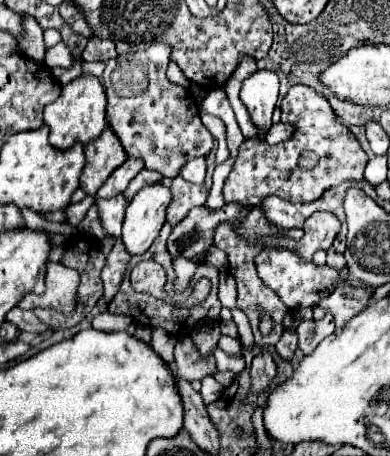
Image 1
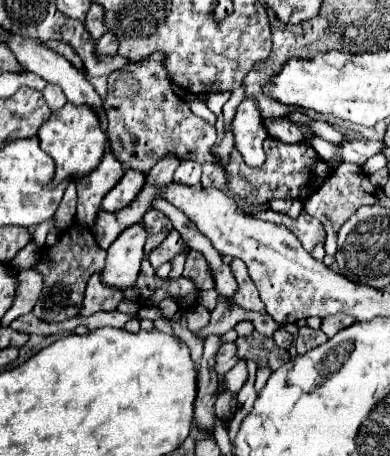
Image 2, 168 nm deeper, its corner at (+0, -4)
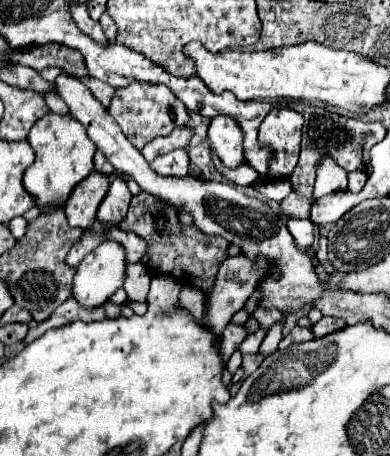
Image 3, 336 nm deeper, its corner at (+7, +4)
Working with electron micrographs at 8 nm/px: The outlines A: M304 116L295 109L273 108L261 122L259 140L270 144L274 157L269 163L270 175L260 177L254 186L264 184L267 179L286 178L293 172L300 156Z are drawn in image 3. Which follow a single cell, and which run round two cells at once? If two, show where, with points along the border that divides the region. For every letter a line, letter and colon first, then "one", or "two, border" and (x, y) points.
A: one

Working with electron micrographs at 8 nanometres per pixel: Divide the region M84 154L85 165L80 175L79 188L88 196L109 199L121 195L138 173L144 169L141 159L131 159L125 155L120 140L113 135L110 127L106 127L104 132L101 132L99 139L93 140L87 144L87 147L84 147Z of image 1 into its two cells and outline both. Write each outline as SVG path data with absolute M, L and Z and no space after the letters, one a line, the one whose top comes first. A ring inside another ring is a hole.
M110 127L101 132L99 139L84 147L84 154L85 165L80 175L79 188L94 197L112 172L129 159Z
M127 159L124 164L116 168L104 182L104 185L97 191L96 197L109 199L124 193L124 189L131 184L141 170L144 169L144 163L141 159Z

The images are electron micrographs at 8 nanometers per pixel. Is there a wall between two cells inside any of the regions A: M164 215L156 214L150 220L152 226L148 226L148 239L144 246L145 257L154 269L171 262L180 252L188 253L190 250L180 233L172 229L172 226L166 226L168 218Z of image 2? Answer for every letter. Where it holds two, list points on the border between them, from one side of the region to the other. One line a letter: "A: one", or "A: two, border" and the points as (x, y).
A: two, border (173, 229), (148, 254), (148, 257)

